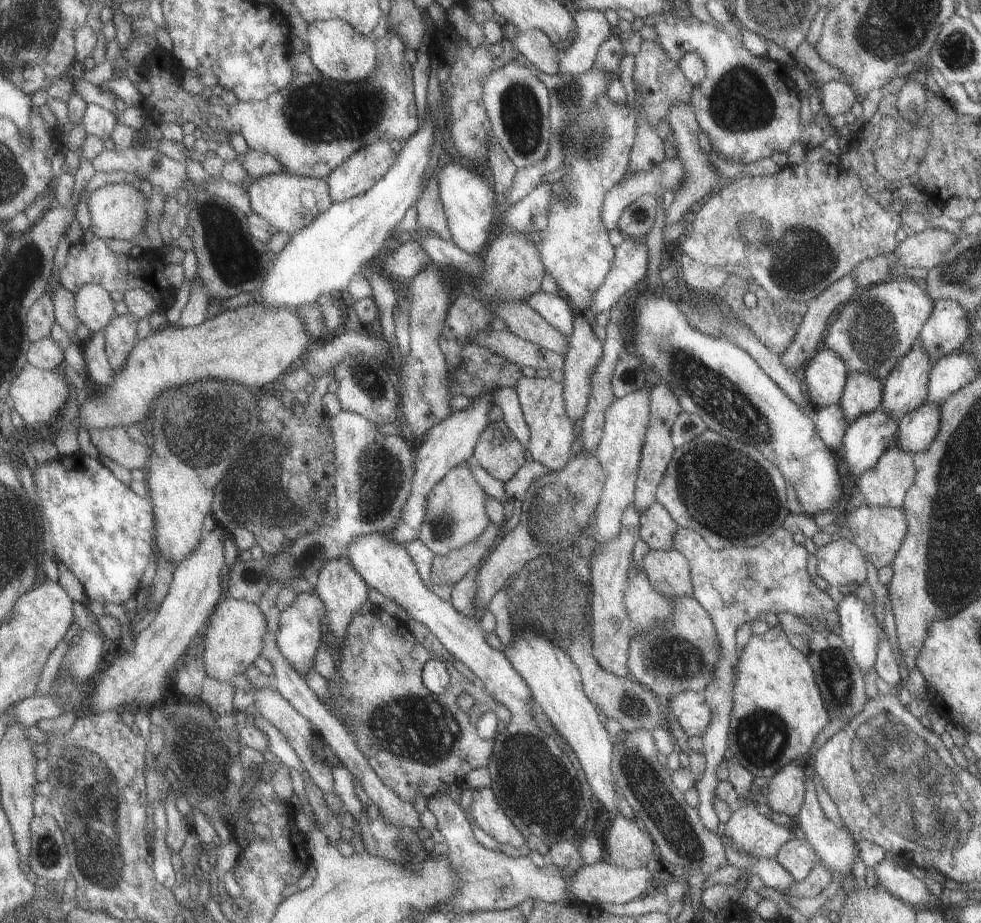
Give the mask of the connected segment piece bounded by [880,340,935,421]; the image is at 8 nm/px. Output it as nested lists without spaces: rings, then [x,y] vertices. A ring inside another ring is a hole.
[[[916,340],[910,352],[898,361],[885,378],[880,409],[899,421],[905,414],[924,404],[928,394],[928,377],[934,364]]]

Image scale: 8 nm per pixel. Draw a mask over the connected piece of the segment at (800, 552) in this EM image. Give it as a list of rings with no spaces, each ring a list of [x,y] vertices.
[[[658,502],[641,512],[640,536],[649,550],[668,550],[670,548],[682,553],[689,562],[694,597],[710,615],[714,623],[721,654],[710,684],[702,690],[706,704],[713,712],[710,724],[702,733],[704,743],[705,771],[695,784],[699,794],[698,811],[702,824],[712,832],[718,831],[720,820],[715,811],[717,786],[721,781],[717,770],[725,760],[727,749],[727,732],[729,718],[733,709],[733,684],[735,667],[739,659],[736,649],[736,630],[744,623],[765,620],[765,613],[776,614],[788,612],[806,619],[818,619],[839,632],[838,604],[822,589],[816,587],[806,564],[811,558],[804,545],[794,543],[793,532],[780,527],[764,542],[753,547],[710,548],[701,534],[695,530],[678,527],[670,513]]]

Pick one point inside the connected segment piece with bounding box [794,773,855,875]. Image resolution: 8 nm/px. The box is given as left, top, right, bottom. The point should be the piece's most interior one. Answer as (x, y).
(834, 847)

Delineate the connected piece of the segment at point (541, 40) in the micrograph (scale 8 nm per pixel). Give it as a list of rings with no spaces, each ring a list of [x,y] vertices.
[[[532,29],[528,32],[521,33],[517,37],[513,38],[514,46],[518,47],[520,53],[522,53],[530,63],[532,63],[540,72],[549,75],[559,74],[559,52],[553,47],[553,42],[548,38],[547,34],[544,34],[541,30]]]

